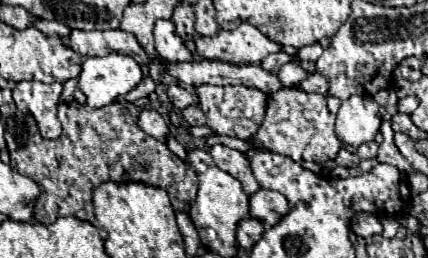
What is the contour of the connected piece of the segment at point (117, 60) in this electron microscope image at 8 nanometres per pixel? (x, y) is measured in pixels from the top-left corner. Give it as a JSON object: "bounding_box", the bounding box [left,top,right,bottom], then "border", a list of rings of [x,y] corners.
{"bounding_box":[78,54,142,108],"border":[[[108,54],[102,58],[86,58],[78,76],[78,88],[86,94],[88,106],[102,108],[118,96],[128,94],[142,80],[142,68],[132,56]]]}

